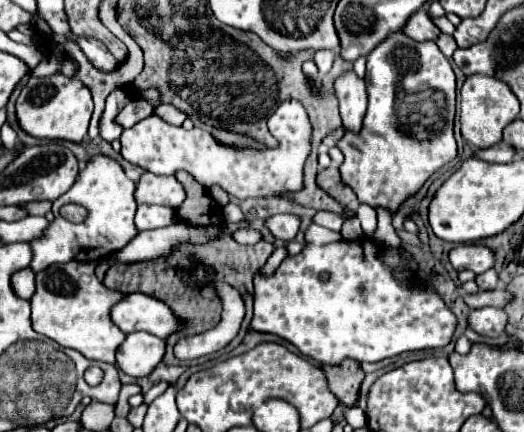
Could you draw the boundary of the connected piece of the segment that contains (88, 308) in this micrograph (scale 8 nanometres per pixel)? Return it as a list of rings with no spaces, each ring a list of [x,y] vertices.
[[[69,261],[51,265],[49,269],[37,273],[37,293],[31,299],[33,329],[57,341],[61,347],[79,351],[87,359],[115,363],[115,351],[127,335],[111,321],[109,313],[123,297],[125,293],[111,291],[95,277],[93,263]]]

